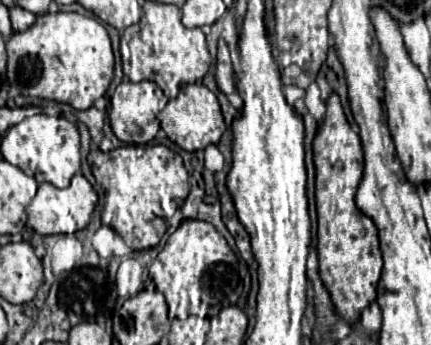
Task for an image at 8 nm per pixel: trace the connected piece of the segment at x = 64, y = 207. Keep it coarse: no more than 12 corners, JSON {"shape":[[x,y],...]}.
{"shape":[[80,172],[64,190],[44,182],[26,208],[36,234],[74,234],[98,202]]}

